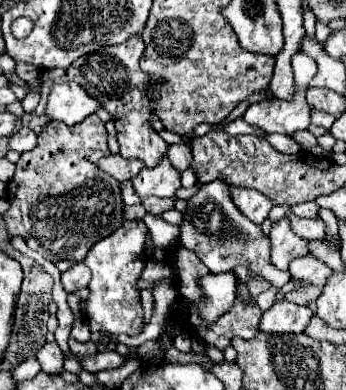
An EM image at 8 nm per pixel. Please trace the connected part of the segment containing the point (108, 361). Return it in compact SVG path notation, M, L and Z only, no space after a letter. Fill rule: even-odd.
M100 351L100 353L80 361L82 369L88 371L88 373L98 373L98 371L104 371L104 369L116 369L122 363L124 363L124 359L116 351Z

